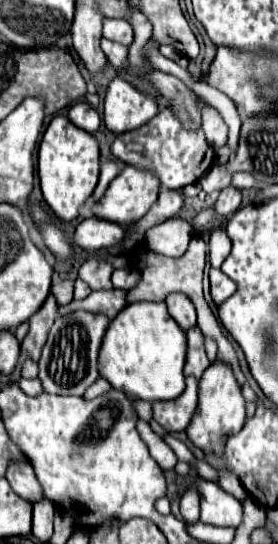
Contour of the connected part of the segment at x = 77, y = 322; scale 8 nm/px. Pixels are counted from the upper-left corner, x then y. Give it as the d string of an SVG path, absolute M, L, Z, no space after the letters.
M76 310L76 314L68 314L54 322L38 360L38 378L44 392L82 396L86 388L100 378L98 350L108 324L110 320L104 318L104 314L88 314L86 310Z

